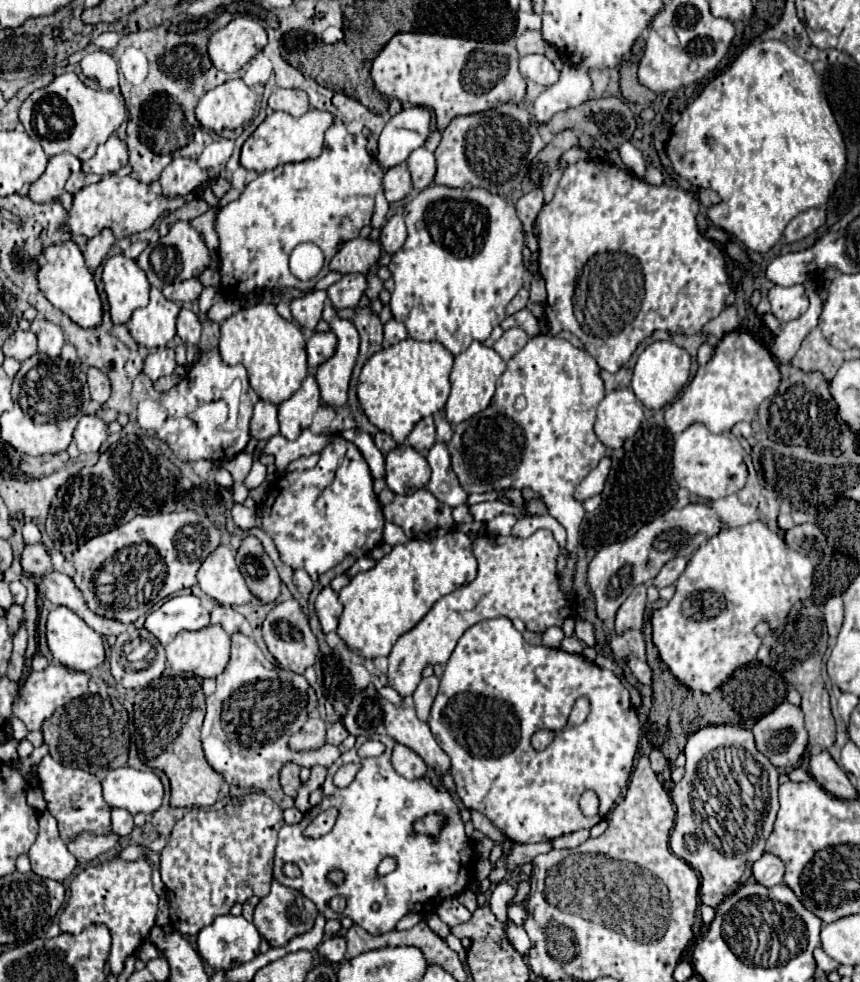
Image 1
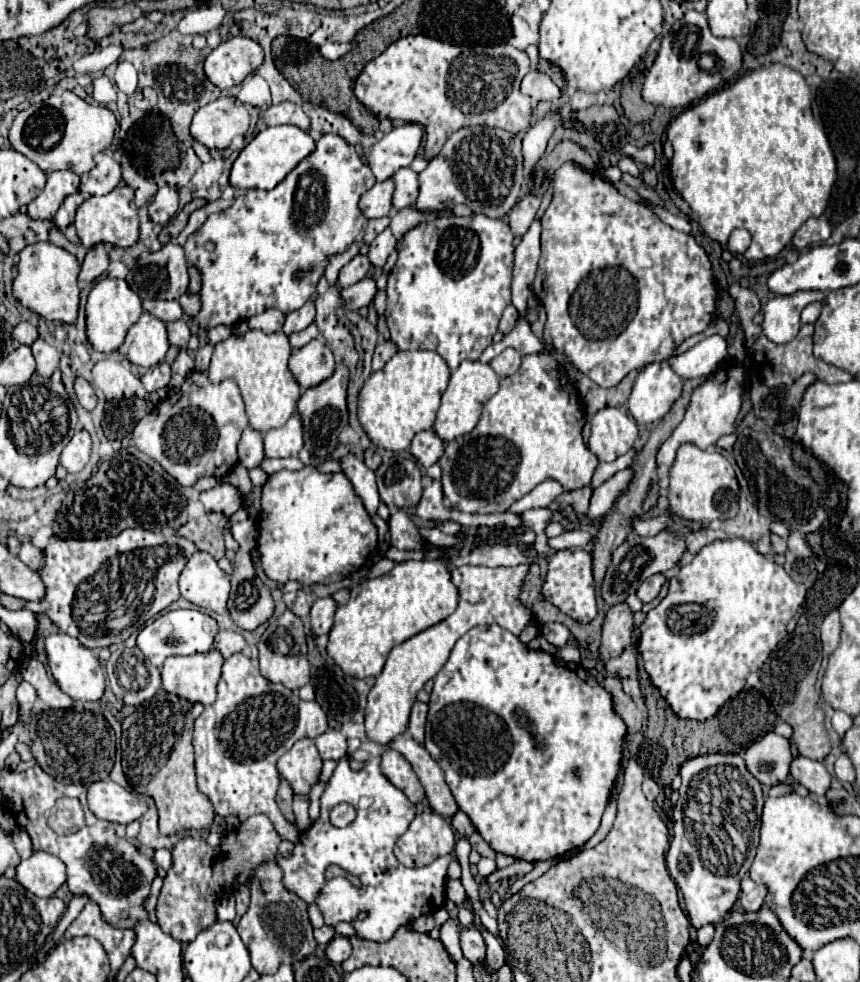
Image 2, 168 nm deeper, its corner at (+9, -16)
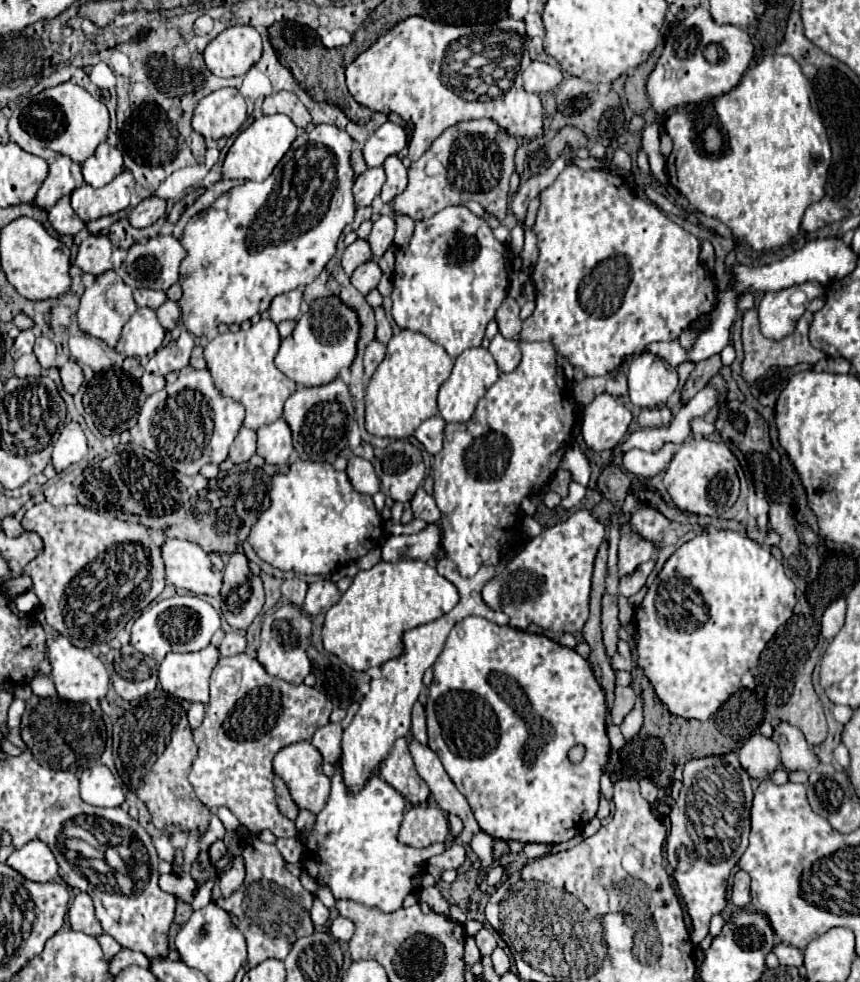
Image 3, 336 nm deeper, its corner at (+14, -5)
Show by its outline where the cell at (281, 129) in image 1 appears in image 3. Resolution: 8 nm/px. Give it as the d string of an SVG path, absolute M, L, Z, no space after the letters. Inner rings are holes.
M270 115L270 117L260 117L256 119L250 127L246 127L230 147L224 165L222 165L222 175L226 179L248 179L248 181L264 181L272 169L280 163L280 159L286 155L290 149L292 141L296 139L298 129L286 115Z

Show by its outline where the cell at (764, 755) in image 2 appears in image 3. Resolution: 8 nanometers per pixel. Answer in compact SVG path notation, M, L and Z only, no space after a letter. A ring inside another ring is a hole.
M760 733L752 735L738 751L740 763L754 779L768 779L780 765L778 745Z

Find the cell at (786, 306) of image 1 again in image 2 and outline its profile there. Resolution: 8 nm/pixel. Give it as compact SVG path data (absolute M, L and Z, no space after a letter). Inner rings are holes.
M797 292L793 296L775 296L763 306L763 332L775 344L791 342L801 328L801 312L811 302L823 302L823 292Z

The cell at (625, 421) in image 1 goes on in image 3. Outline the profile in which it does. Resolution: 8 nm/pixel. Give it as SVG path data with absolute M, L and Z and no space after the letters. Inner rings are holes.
M602 393L584 409L582 421L584 443L592 451L614 449L624 439L630 421L632 413L612 395Z

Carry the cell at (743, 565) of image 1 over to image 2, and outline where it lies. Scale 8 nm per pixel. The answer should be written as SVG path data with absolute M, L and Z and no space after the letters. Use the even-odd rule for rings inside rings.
M715 540L703 546L695 558L681 566L677 576L669 580L667 596L649 610L645 622L639 626L639 652L653 686L679 718L713 718L723 704L743 690L749 672L757 672L775 646L787 636L787 624L805 600L805 592L805 586L793 582L783 566L759 554L747 540Z

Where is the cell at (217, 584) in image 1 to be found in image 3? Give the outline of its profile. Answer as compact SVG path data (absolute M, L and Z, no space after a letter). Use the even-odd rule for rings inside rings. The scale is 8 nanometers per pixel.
M168 539L162 547L162 559L166 563L166 579L174 587L196 595L220 595L222 573L214 569L208 553L200 545L186 539Z

